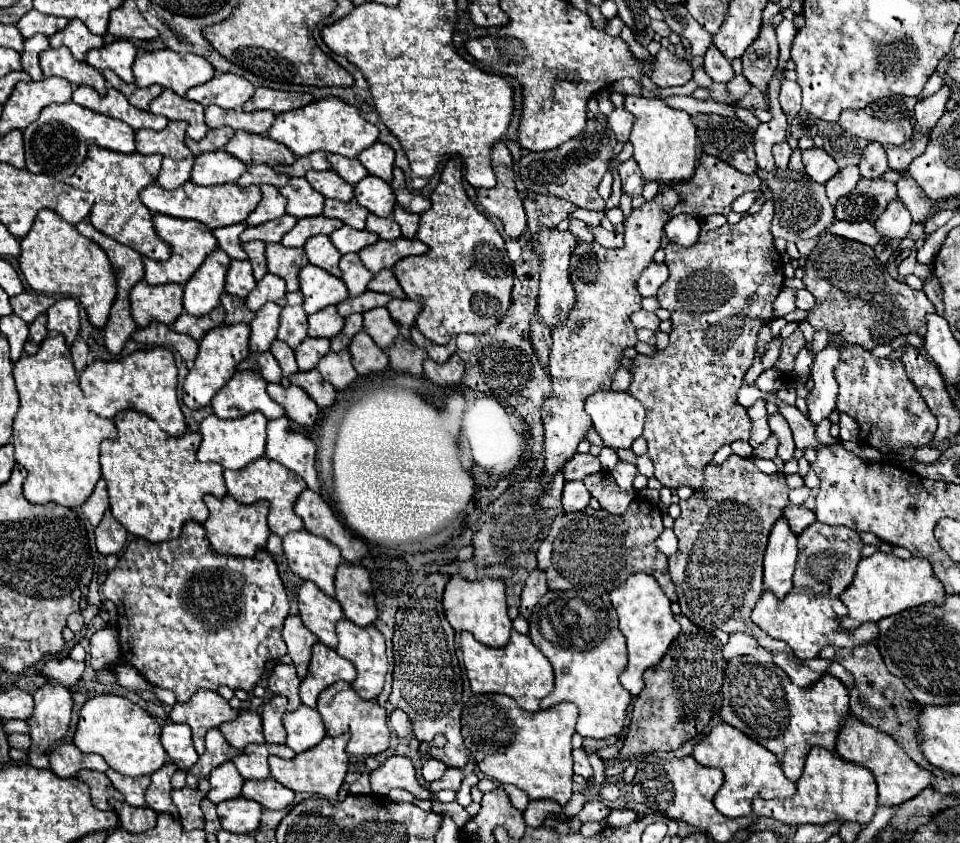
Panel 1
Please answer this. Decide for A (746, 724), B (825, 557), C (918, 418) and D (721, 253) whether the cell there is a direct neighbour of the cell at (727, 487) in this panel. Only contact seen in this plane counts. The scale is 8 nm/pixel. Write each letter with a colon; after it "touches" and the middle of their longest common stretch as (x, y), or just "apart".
A: touches (791, 679)
B: apart
C: apart
D: touches (703, 477)

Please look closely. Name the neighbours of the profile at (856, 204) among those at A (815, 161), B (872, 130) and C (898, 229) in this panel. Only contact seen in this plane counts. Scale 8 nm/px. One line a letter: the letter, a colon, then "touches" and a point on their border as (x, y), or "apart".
A: apart
B: apart
C: touches (885, 209)

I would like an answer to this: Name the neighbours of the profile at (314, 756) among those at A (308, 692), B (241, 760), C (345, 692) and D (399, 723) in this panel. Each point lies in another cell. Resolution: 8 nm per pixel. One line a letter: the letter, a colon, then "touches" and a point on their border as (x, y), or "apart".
A: apart
B: touches (277, 756)
C: touches (346, 744)
D: apart

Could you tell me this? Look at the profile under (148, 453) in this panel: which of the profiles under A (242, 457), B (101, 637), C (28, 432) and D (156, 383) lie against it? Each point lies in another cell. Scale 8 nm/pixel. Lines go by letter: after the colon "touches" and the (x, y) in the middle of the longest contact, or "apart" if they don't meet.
A: touches (205, 461)
B: apart
C: touches (100, 446)
D: touches (151, 418)

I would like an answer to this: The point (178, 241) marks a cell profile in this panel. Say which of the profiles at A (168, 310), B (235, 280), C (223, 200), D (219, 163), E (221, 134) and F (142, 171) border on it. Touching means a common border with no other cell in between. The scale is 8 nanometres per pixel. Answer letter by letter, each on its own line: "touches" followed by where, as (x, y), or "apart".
A: touches (156, 284)
B: apart
C: touches (184, 218)
D: apart
E: apart
F: touches (161, 238)

